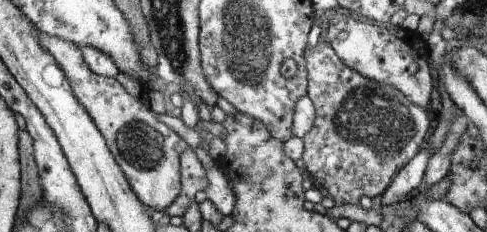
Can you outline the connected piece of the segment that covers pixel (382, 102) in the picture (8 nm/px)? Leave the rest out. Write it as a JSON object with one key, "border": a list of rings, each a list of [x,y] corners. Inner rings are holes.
{"border":[[[327,41],[307,50],[306,57],[313,79],[309,98],[316,110],[313,126],[303,137],[304,152],[301,158],[307,173],[315,178],[320,189],[327,190],[327,194],[338,207],[359,205],[362,196],[373,198],[382,195],[397,176],[398,170],[418,156],[417,152],[421,150],[427,128],[431,126],[429,114],[425,116],[425,110],[417,103],[410,102],[406,94],[397,87],[387,83],[379,84],[375,79],[367,78],[348,67],[339,58],[334,46],[329,45]]]}

